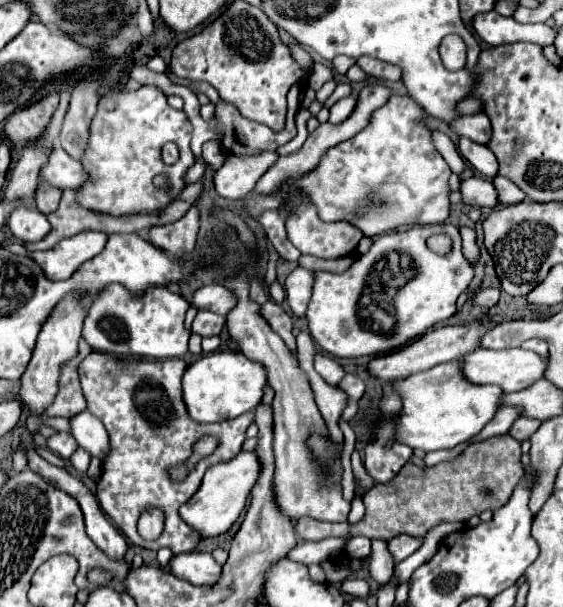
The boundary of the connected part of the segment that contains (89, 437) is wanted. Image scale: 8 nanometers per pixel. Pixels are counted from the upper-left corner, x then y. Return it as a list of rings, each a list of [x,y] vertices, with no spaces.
[[[82,411],[70,419],[70,425],[72,425],[74,439],[78,441],[78,445],[82,449],[86,449],[90,453],[90,457],[96,457],[100,461],[104,461],[108,457],[110,437],[100,419],[90,415],[88,411]]]

